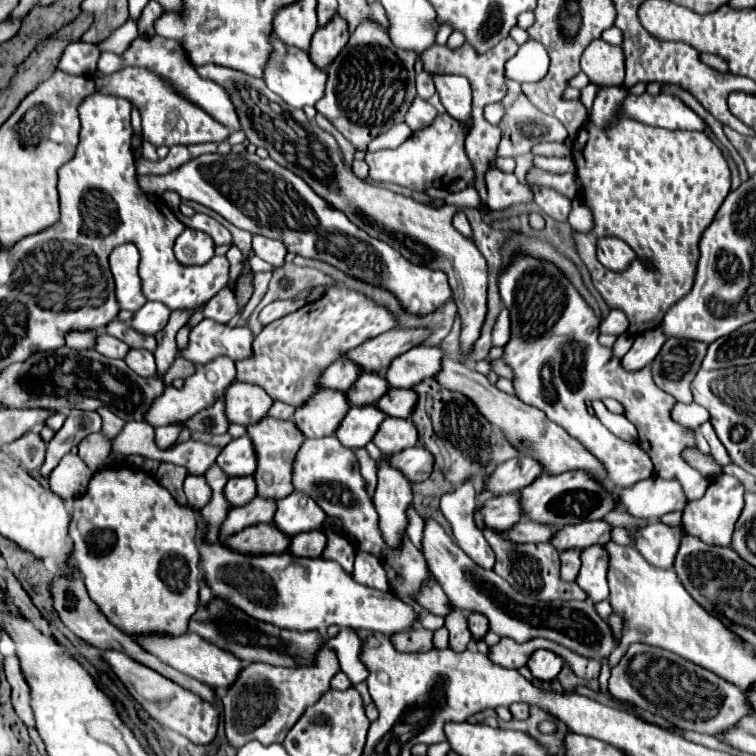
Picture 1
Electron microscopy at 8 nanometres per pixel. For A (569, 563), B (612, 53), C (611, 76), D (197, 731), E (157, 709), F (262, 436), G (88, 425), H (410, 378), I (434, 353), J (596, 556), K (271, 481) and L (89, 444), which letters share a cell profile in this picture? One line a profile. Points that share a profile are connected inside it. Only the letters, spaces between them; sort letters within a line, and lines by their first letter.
A
B C
D E
F K
G
H I
J
L

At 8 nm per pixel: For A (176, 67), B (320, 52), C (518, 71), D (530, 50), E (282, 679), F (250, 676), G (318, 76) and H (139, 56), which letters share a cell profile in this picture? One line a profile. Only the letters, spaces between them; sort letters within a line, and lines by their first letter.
A H
B
C D
E F
G

